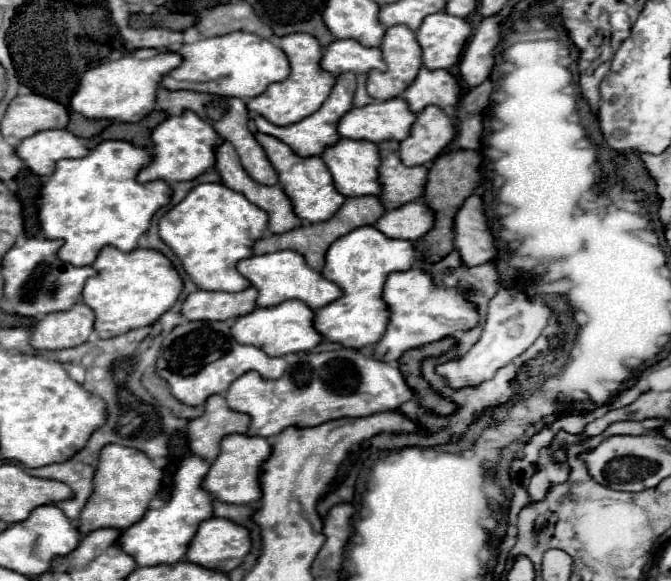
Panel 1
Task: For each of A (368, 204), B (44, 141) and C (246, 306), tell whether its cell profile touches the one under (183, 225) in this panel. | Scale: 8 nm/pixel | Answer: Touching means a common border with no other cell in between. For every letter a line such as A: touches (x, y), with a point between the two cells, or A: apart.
A: touches (255, 241)
B: apart
C: touches (223, 291)

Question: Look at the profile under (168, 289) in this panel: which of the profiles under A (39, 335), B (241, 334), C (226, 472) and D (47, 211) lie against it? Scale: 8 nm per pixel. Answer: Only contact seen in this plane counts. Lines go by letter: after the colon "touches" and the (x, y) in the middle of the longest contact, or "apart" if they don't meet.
A: touches (92, 311)
B: apart
C: apart
D: touches (114, 247)

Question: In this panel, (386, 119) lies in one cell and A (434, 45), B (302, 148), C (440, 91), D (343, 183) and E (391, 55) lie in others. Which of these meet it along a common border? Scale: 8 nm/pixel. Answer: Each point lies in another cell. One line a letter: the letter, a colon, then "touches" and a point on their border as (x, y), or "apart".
A: apart
B: touches (340, 119)
C: touches (407, 105)
D: touches (359, 139)
E: touches (387, 99)

